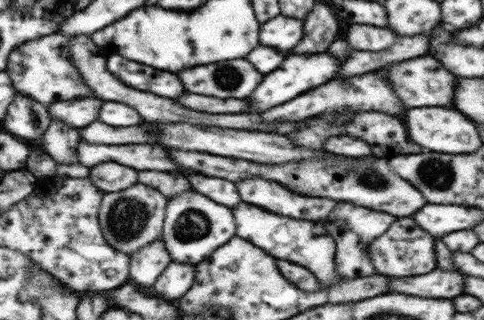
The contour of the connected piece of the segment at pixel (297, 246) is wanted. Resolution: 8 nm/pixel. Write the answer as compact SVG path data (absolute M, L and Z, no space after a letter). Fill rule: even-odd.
M243 199L231 209L231 212L235 217L236 236L259 246L271 257L284 259L309 269L318 278L318 281L322 281L328 286L340 283L339 275L334 273L336 244L332 239L332 233L327 230L325 222L276 215L264 208L246 203Z

